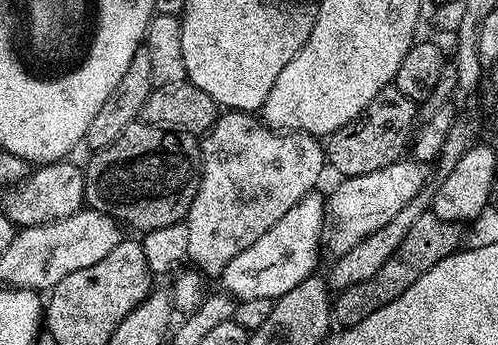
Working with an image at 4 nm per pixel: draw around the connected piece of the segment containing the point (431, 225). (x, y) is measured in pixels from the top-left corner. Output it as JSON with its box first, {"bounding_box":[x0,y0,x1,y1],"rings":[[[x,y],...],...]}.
{"bounding_box":[333,211,463,327],"rings":[[[432,211],[420,215],[412,231],[408,231],[404,243],[400,243],[400,247],[392,251],[392,259],[388,259],[388,263],[384,263],[384,267],[380,267],[380,271],[376,271],[372,279],[364,279],[364,283],[356,283],[356,287],[343,289],[333,298],[333,316],[337,320],[339,317],[341,324],[349,327],[360,323],[360,319],[368,319],[372,311],[380,311],[380,307],[392,303],[392,299],[400,299],[400,295],[404,295],[404,291],[408,291],[408,287],[412,287],[412,283],[416,283],[416,279],[420,279],[424,271],[432,271],[436,263],[459,252],[463,244],[462,229],[463,226],[459,222],[440,219]]]}

